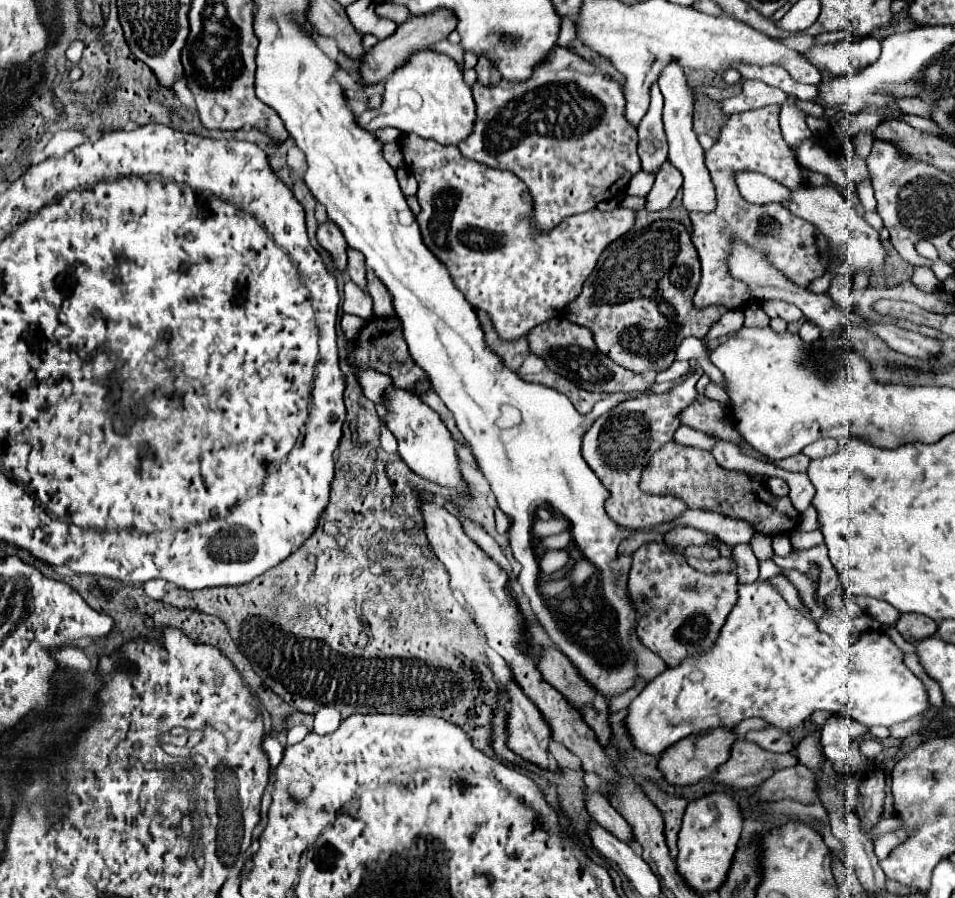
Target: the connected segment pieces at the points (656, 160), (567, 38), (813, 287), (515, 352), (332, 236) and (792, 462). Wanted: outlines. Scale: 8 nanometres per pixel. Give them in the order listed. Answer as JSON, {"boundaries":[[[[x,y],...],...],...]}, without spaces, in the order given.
{"boundaries":[[[[651,84],[651,104],[637,126],[641,170],[647,170],[649,174],[657,174],[659,166],[663,166],[663,162],[667,160],[667,138],[661,120],[661,108],[663,96],[657,90],[657,84]]],[[[561,16],[561,32],[559,32],[559,40],[557,44],[559,46],[565,46],[565,48],[571,48],[573,40],[575,40],[575,26],[573,26],[573,20],[567,18],[567,16]]],[[[827,270],[821,278],[817,278],[815,282],[811,282],[811,284],[807,286],[807,290],[817,292],[817,294],[823,294],[823,292],[831,286],[831,278],[835,278],[835,274],[831,274],[831,270]]],[[[477,312],[477,316],[479,316],[479,322],[483,326],[485,340],[487,340],[489,348],[501,356],[501,360],[503,360],[503,364],[507,368],[517,370],[523,364],[523,360],[529,356],[529,352],[531,352],[529,346],[527,346],[527,336],[517,338],[517,340],[511,340],[511,342],[503,342],[499,338],[499,334],[495,332],[495,326],[491,322],[491,316],[487,312]]],[[[325,222],[317,230],[317,242],[331,254],[331,260],[339,272],[345,272],[347,268],[347,242],[341,234],[341,230],[333,222]]],[[[799,453],[780,461],[771,460],[771,462],[776,464],[776,466],[791,472],[807,472],[810,459],[808,459],[803,453]]]]}

